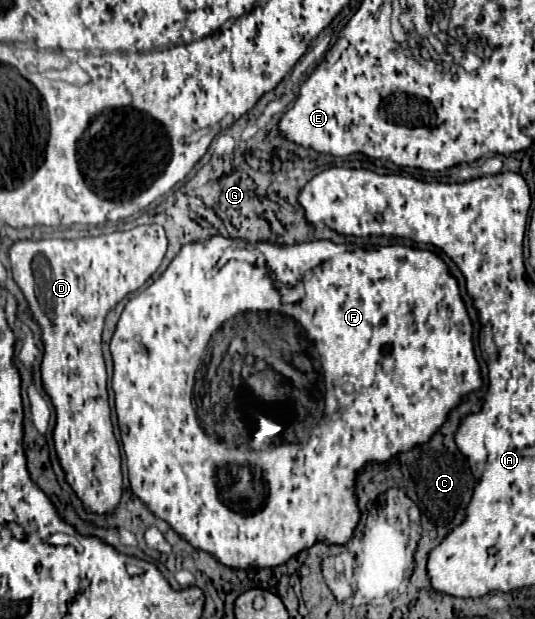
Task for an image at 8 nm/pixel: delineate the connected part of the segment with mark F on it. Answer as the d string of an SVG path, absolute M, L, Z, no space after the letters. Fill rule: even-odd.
M214 236L206 244L194 242L182 246L166 272L128 300L110 342L118 426L132 492L158 518L168 522L194 548L214 554L228 568L280 566L318 540L326 544L348 542L360 520L354 496L356 472L366 462L386 462L398 452L428 442L460 398L482 386L482 376L472 344L472 322L462 302L458 282L448 274L446 264L434 252L408 246L364 250L354 244L332 244L330 240L294 246L262 242L260 250L266 256L264 268L240 260L230 260L218 268L218 260L228 244L230 240ZM308 270L312 270L312 278L304 282L306 298L298 306L282 306L280 292L272 282L280 280L296 286ZM272 310L288 310L292 318L300 320L320 354L326 386L324 420L312 430L308 440L298 444L280 444L266 452L238 452L204 434L193 399L195 376L210 336L226 320L240 312ZM344 384L354 384L354 392L344 392ZM246 462L260 466L268 484L268 496L262 508L252 514L234 512L222 502L218 492L218 470L228 464Z

